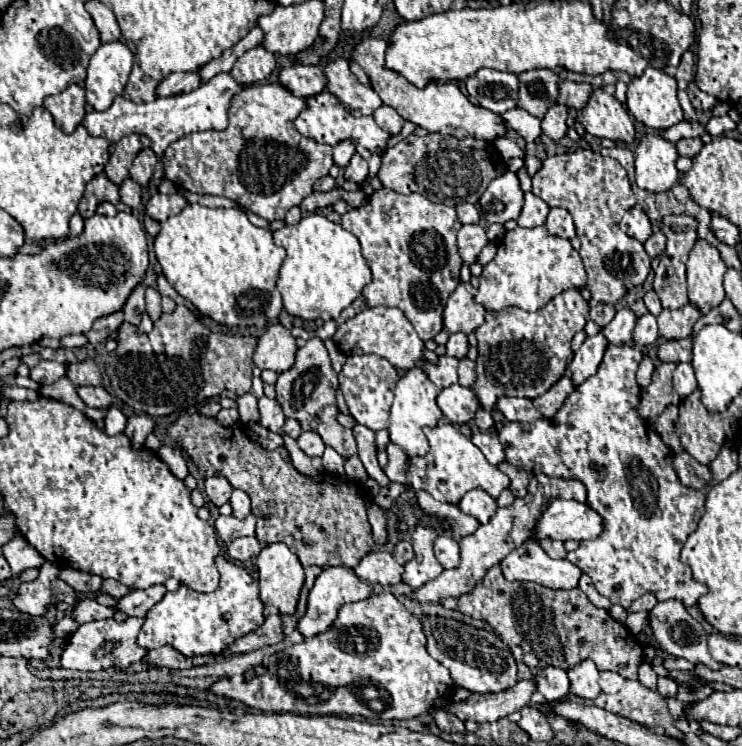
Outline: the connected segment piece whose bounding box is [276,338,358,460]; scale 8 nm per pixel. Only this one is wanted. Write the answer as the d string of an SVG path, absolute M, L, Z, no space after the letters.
M312 338L306 342L306 346L298 348L296 352L296 364L278 374L276 380L276 400L284 410L286 418L294 418L300 422L302 430L318 432L326 446L336 450L344 460L358 454L356 438L350 428L344 428L338 422L338 406L336 406L336 388L338 388L338 374L332 368L330 356L324 348L324 342L320 338Z

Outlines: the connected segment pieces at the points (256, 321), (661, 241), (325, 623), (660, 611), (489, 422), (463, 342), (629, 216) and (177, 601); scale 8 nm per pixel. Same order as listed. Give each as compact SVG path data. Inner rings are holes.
M188 204L180 214L170 216L160 234L154 240L156 258L164 270L166 280L172 288L192 302L202 314L226 326L264 326L268 320L276 318L282 310L282 298L276 292L278 272L282 260L286 258L284 248L278 248L272 240L270 230L254 226L244 212L238 208L206 208L200 204ZM266 308L264 316L254 310Z
M654 232L646 242L644 242L644 248L646 252L654 258L654 256L660 256L666 248L666 236L662 232Z
M324 568L308 594L308 608L306 608L306 614L298 620L298 626L296 626L298 632L306 638L312 638L320 632L326 632L332 626L336 612L342 604L364 600L370 596L370 592L372 592L372 586L366 584L364 580L360 580L350 568Z
M666 600L666 602L658 602L648 618L648 626L652 628L652 636L646 636L644 632L638 634L638 642L642 646L650 644L654 648L660 648L666 654L674 654L680 658L686 658L692 664L706 664L712 670L722 668L722 664L718 664L716 660L712 660L712 656L708 654L708 646L706 646L706 632L702 628L702 624L698 620L694 620L688 610L678 602L678 600Z
M480 408L480 410L476 412L474 422L476 422L476 426L482 428L482 430L494 430L494 428L496 428L496 420L494 420L492 412L488 412L488 410L484 410L484 408Z
M450 334L450 340L446 344L446 350L448 350L448 356L454 356L454 358L464 358L468 354L468 334Z
M634 206L624 214L624 218L620 222L620 228L622 228L622 232L626 232L628 236L632 236L640 242L644 242L652 234L650 220L648 220L646 212L640 206Z
M224 556L216 558L216 566L220 572L220 584L214 592L198 594L182 584L176 592L164 594L164 598L146 614L146 622L138 636L138 644L142 648L160 648L170 644L184 656L220 654L236 638L262 624L264 616L262 602L258 598L258 582L244 568L228 562ZM224 614L230 614L228 622L222 618Z

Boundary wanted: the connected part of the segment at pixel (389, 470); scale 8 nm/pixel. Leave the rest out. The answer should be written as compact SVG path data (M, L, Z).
M394 442L388 444L386 452L388 452L388 464L384 466L384 474L392 482L406 482L406 462L408 462L408 456Z

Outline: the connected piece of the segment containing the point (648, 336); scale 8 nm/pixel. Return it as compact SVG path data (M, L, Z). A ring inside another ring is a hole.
M652 314L640 316L636 322L636 328L634 328L634 342L640 346L646 346L646 344L654 344L656 340L658 340L656 316L652 316Z

